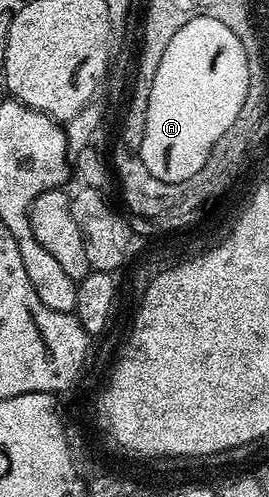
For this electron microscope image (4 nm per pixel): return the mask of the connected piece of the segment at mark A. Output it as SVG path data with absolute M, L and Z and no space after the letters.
M195 16L181 26L161 57L157 74L153 78L152 93L149 94L148 116L145 122L144 141L137 149L146 169L162 182L185 182L206 164L214 143L225 130L237 122L241 106L245 106L245 94L249 90L249 62L238 41L237 34L229 30L224 22L209 16Z

